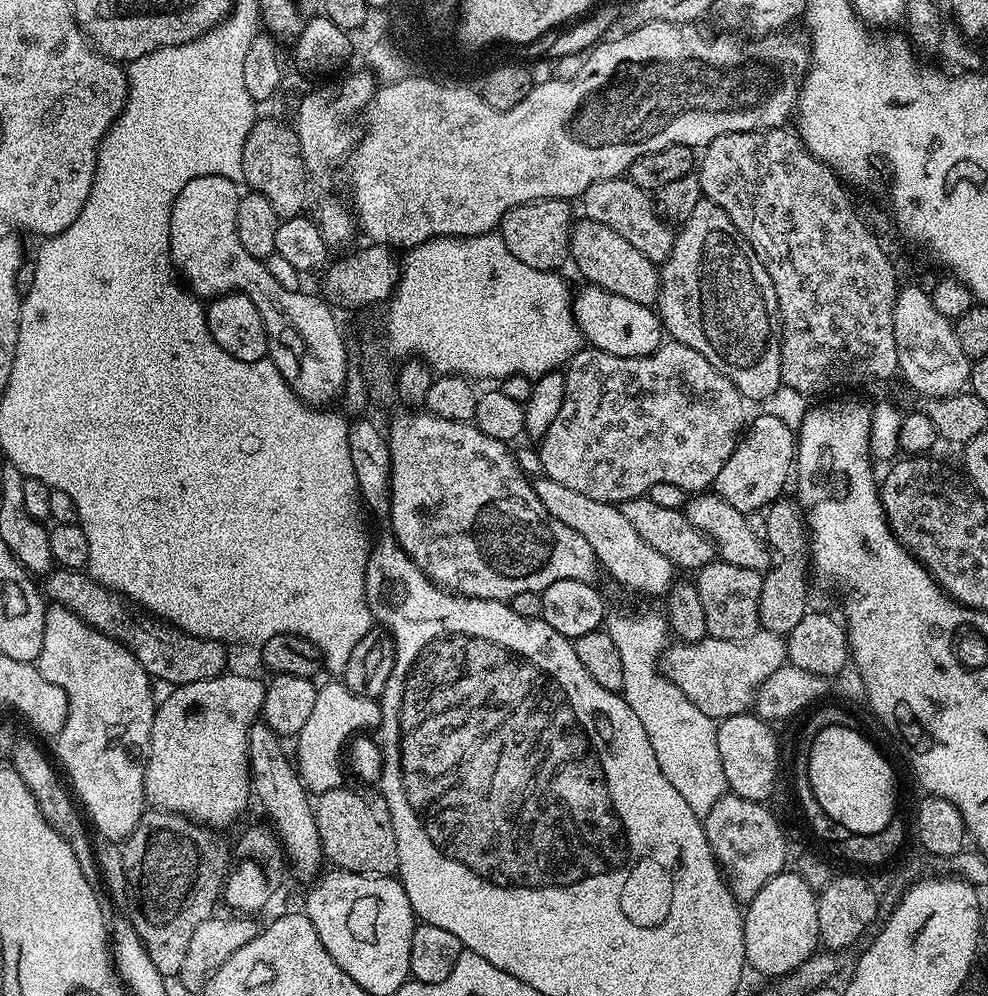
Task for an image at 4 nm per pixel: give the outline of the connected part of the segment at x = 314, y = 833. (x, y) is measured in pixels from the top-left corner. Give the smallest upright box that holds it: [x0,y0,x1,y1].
[248,722,325,886]

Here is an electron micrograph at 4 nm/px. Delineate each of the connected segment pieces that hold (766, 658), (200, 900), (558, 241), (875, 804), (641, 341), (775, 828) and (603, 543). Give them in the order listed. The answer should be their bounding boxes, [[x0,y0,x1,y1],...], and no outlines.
[[660,631,787,722],[123,810,226,978],[498,200,573,272],[809,726,897,834],[572,286,662,356],[702,794,788,901],[534,476,674,597]]

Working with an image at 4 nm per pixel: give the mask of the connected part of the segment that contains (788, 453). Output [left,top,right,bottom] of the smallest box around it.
[714,416,796,514]

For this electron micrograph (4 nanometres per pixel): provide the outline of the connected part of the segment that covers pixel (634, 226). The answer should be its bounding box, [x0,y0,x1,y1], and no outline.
[582,178,673,266]

